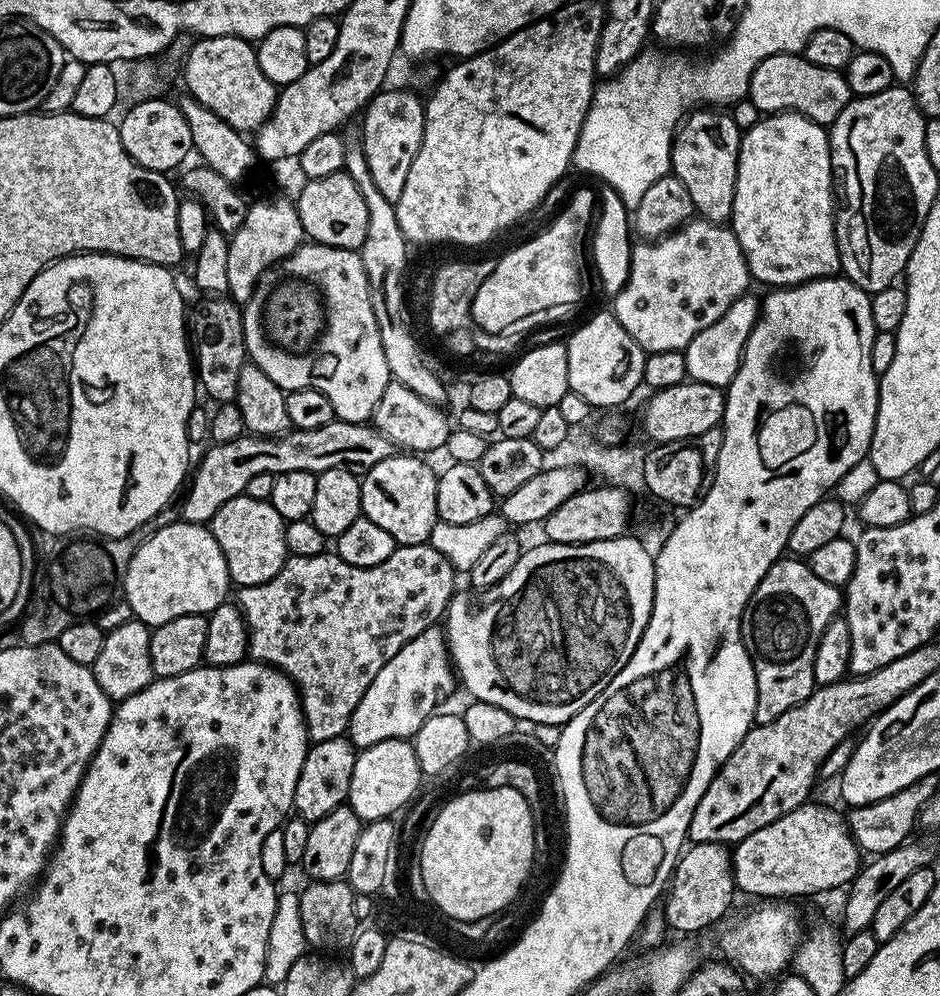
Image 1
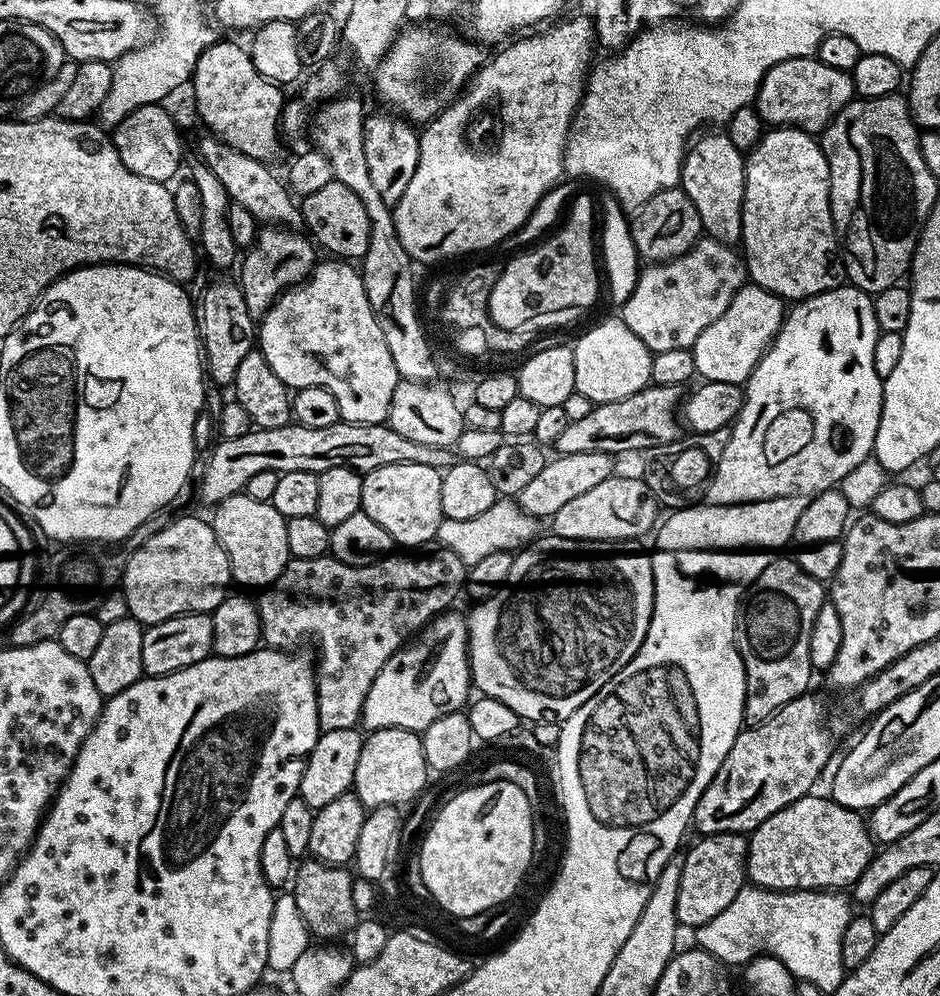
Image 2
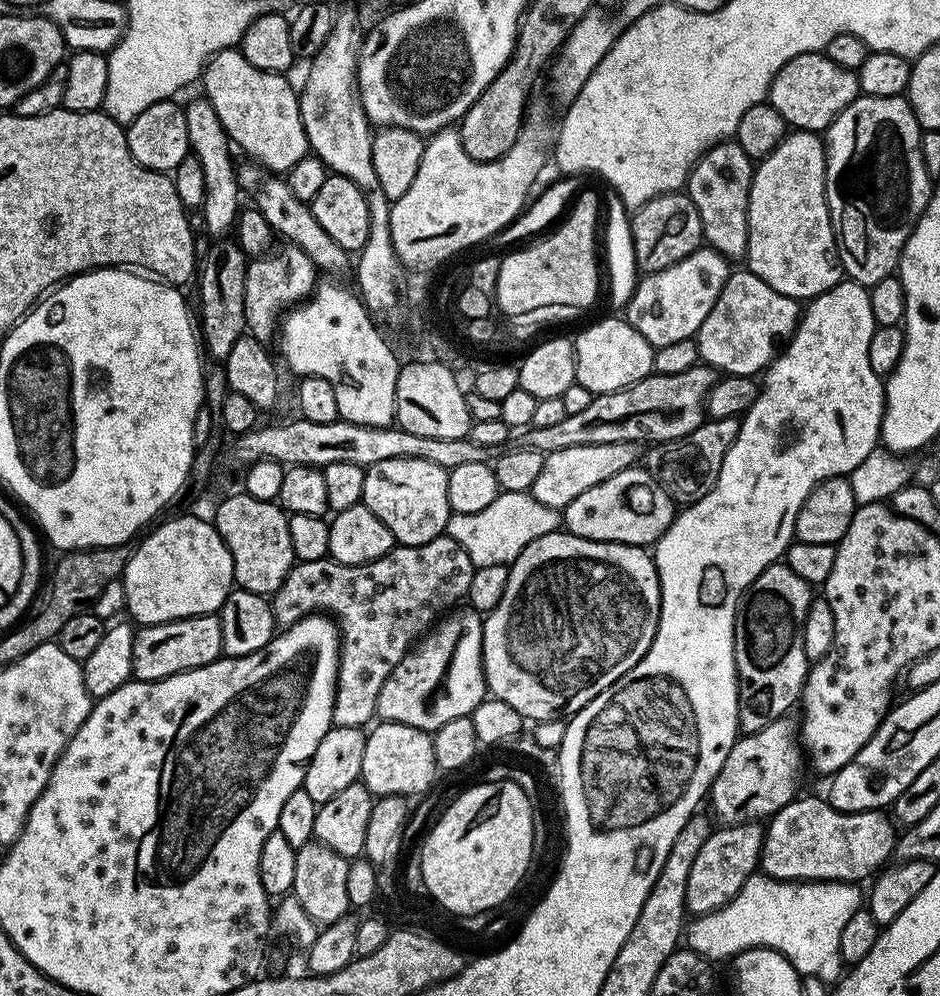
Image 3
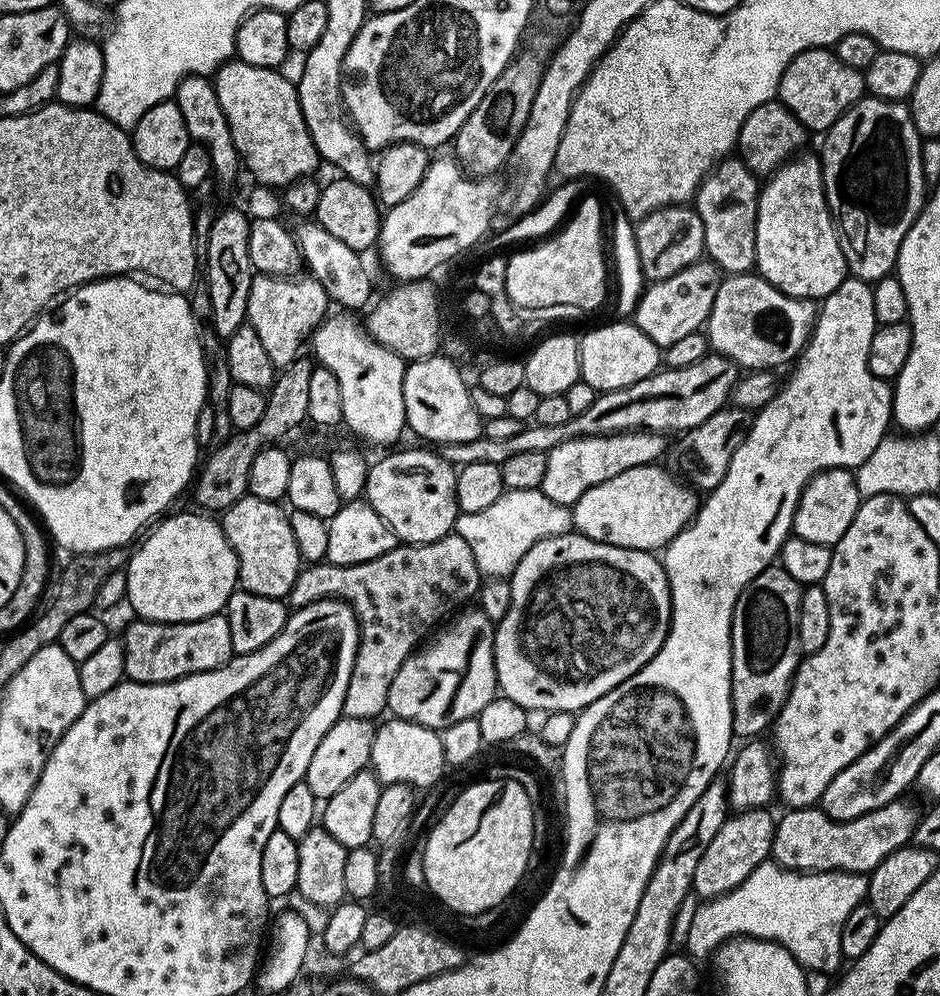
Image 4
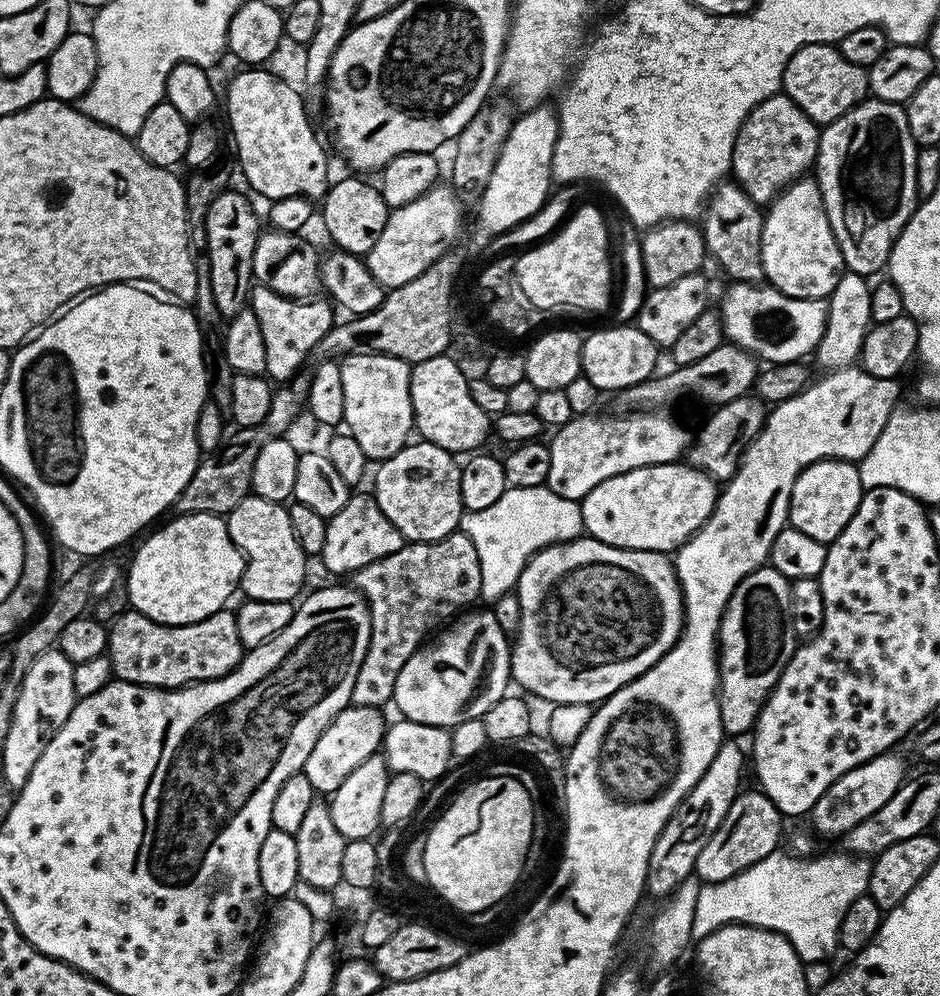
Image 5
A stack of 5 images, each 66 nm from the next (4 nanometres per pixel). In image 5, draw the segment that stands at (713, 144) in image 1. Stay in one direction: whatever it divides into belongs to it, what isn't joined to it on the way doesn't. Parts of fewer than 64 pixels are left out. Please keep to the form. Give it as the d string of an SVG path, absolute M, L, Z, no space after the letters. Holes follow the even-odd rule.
M724 182L713 191L702 213L702 231L704 233L704 247L707 255L712 256L720 263L720 268L732 282L759 285L764 280L764 267L762 266L762 226L764 225L764 212L761 205L754 203L750 194L735 182Z

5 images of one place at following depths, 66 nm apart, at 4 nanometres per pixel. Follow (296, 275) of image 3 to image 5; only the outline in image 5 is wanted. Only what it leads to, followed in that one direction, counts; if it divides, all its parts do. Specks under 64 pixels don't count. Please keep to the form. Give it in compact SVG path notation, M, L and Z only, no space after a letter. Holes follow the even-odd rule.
M253 287L250 307L258 314L262 338L266 341L266 373L273 381L285 382L303 369L309 363L314 346L322 342L334 325L333 305L327 299L320 299L291 300L269 288Z

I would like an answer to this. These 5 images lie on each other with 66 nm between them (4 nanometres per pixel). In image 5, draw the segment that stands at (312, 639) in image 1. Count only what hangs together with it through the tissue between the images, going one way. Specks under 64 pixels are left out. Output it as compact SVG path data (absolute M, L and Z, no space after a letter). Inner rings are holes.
M457 530L435 542L405 543L394 554L378 562L370 562L370 566L355 572L354 580L356 591L364 595L370 610L370 646L354 682L352 704L383 709L384 703L392 700L402 666L410 662L421 644L425 643L426 637L435 633L445 622L451 621L461 610L475 605L472 604L475 600L481 599L482 570L478 562L478 550L474 550L474 542L470 542L466 533Z

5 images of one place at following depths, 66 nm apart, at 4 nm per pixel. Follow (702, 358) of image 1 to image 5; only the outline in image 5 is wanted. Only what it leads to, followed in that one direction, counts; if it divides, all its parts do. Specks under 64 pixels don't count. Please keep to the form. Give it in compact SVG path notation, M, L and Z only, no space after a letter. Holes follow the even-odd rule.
M732 282L727 286L724 301L718 307L724 335L731 343L752 353L757 361L769 365L794 364L811 357L820 347L828 329L828 300L790 298L777 288L743 282Z

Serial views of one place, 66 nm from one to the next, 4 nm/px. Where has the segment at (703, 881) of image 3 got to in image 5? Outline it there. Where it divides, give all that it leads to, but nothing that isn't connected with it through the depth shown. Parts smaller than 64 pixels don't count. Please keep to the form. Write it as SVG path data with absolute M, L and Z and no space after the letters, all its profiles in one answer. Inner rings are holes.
M759 790L741 791L740 795L734 798L730 810L726 810L722 826L718 826L710 842L702 846L702 854L698 854L695 875L701 881L713 884L726 878L734 878L734 874L754 866L754 862L766 858L781 847L780 823L782 823L780 812L774 806L774 802L770 802L767 794Z

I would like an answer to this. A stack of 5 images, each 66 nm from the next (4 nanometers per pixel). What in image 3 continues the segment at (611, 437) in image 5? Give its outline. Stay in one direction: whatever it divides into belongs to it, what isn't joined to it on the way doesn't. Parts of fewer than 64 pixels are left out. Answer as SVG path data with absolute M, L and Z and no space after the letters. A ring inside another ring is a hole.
M606 442L549 452L532 487L532 497L542 506L563 510L570 502L574 502L574 498L578 498L578 494L590 490L590 486L598 486L598 482L606 482L606 478L614 478L614 474L622 474L622 470L633 467L637 463L636 451L637 445L630 442Z

